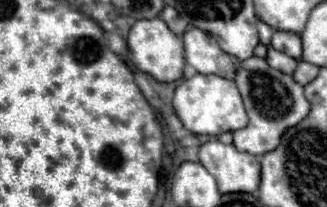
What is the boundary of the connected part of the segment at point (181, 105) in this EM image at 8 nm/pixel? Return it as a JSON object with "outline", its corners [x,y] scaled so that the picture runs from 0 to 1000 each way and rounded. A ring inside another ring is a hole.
{"outline":[[[599,353],[593,372],[563,382],[532,449],[526,507],[557,604],[599,652],[673,652],[758,604],[758,556],[746,536],[746,498],[734,478],[722,401],[667,362]]]}

